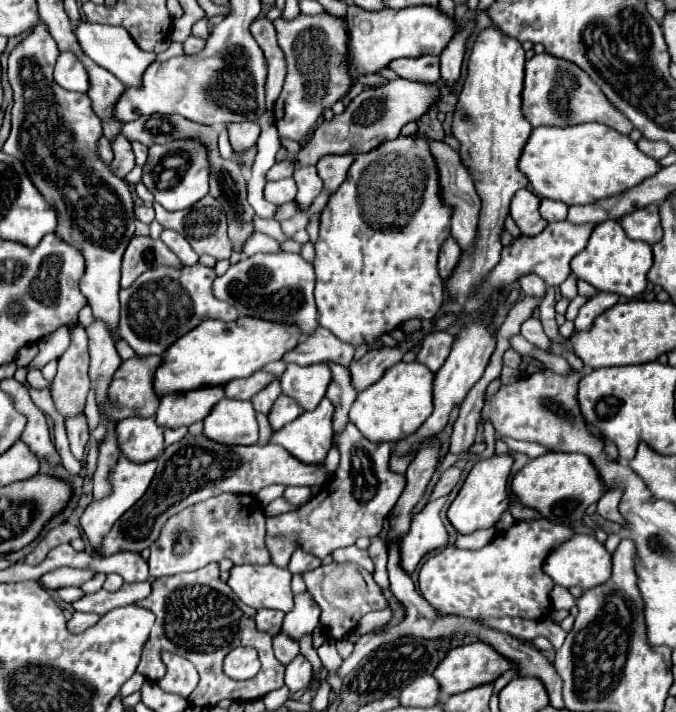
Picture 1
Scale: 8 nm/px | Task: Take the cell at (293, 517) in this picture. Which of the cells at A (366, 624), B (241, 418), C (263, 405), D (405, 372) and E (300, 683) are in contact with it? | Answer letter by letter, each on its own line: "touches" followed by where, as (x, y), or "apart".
A: apart
B: apart
C: apart
D: touches (367, 438)
E: apart

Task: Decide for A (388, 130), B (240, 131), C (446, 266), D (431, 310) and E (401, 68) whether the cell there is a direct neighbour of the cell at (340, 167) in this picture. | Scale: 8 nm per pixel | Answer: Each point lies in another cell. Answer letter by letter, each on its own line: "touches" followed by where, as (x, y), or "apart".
A: touches (333, 153)
B: apart
C: apart
D: touches (346, 175)
E: apart

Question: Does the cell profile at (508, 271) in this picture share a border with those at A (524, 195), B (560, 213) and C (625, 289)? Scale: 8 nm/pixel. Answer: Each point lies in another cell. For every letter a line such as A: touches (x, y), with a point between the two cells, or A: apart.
A: touches (535, 234)
B: touches (557, 220)
C: touches (580, 251)

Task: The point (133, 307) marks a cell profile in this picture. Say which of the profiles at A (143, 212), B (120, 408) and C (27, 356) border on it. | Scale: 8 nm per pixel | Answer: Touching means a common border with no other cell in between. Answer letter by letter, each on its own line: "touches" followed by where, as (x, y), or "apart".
A: apart
B: touches (149, 355)
C: apart

